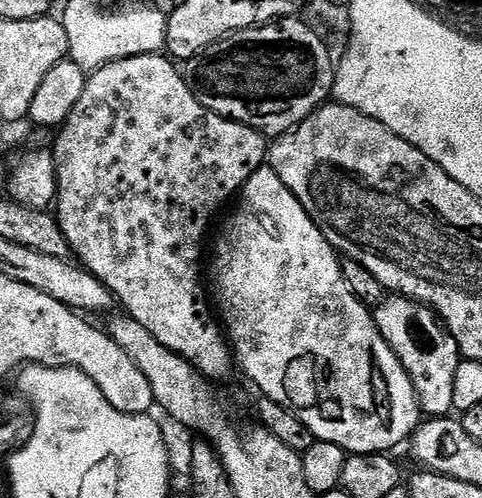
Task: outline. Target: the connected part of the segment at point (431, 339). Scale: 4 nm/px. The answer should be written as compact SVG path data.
M389 294L372 309L379 334L399 358L403 370L415 386L422 413L429 418L445 418L454 411L455 370L463 359L455 338L446 330L436 312L428 304L421 304L409 296Z

